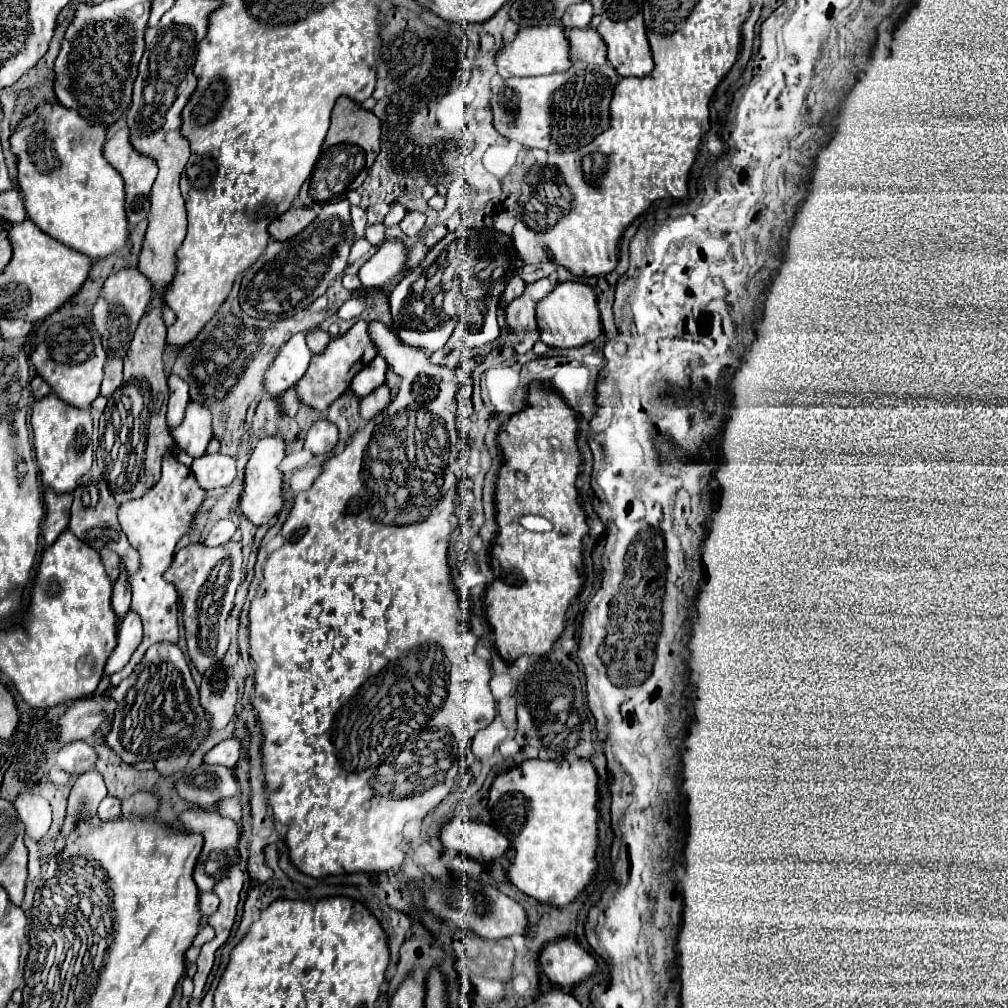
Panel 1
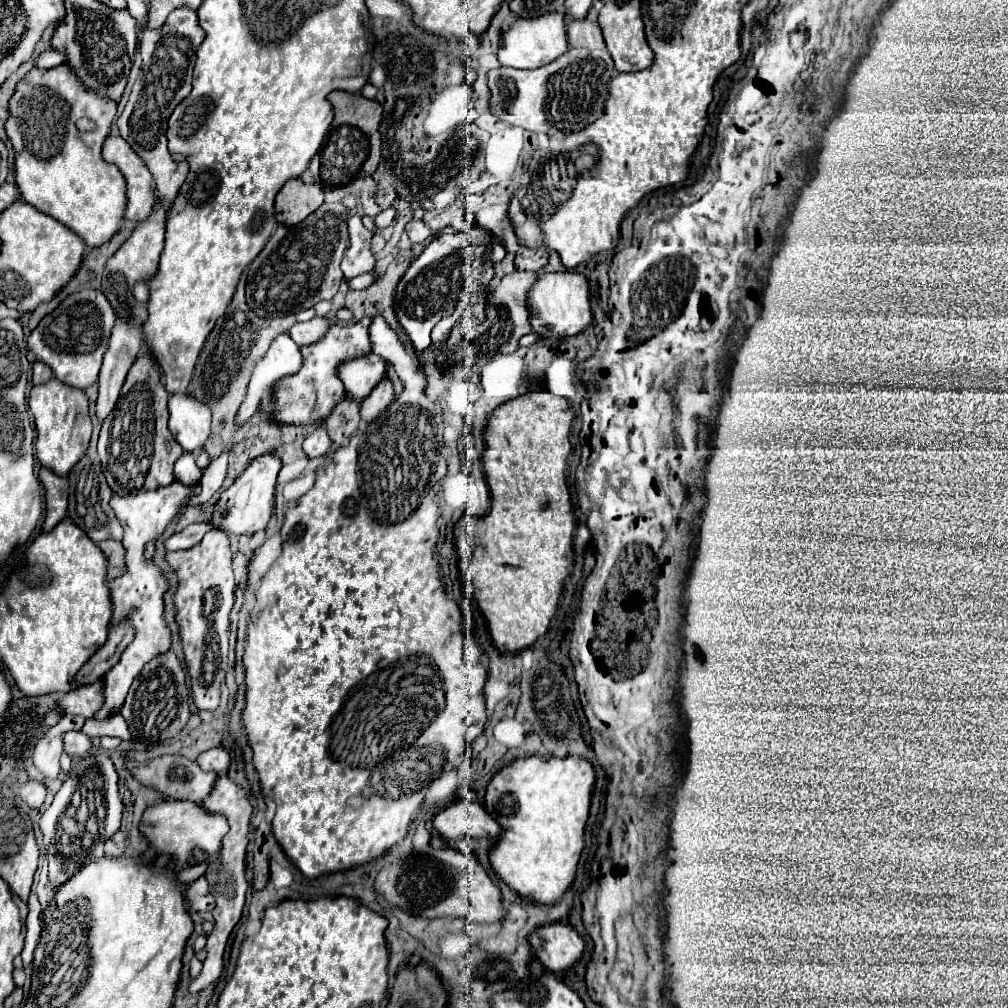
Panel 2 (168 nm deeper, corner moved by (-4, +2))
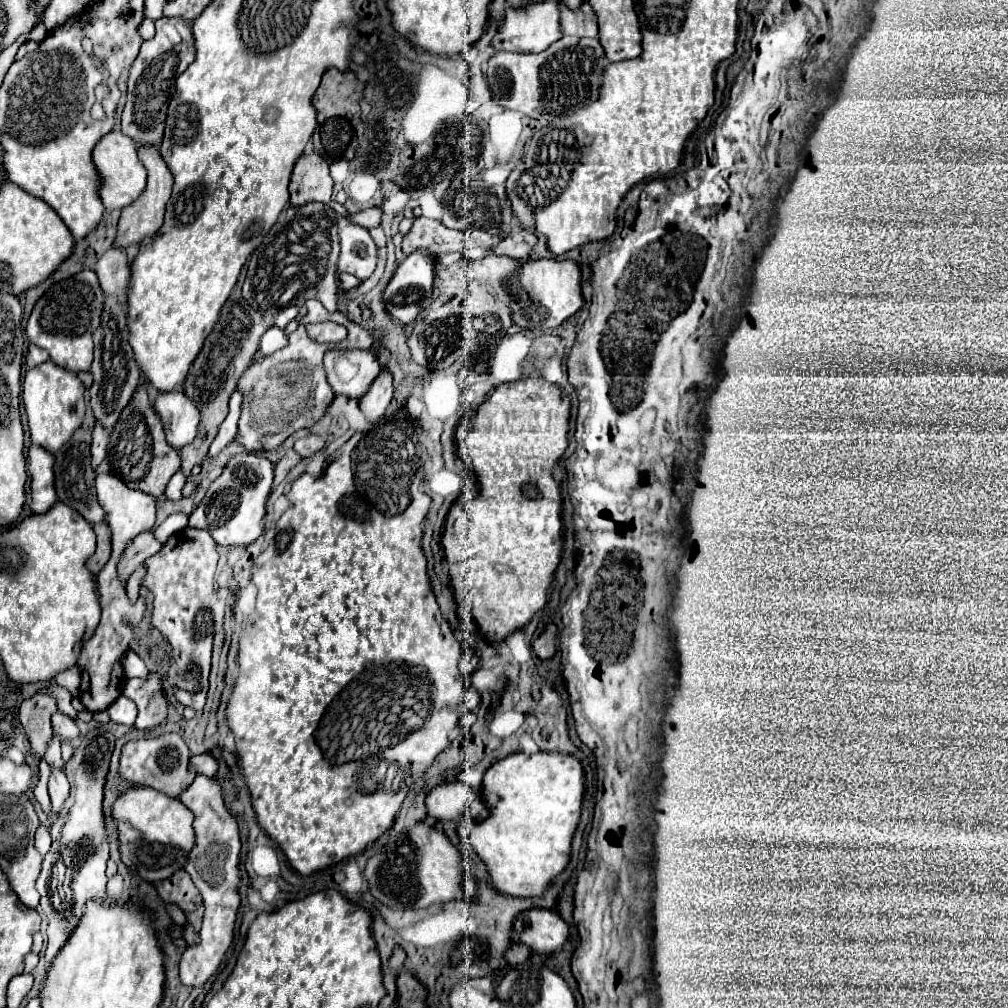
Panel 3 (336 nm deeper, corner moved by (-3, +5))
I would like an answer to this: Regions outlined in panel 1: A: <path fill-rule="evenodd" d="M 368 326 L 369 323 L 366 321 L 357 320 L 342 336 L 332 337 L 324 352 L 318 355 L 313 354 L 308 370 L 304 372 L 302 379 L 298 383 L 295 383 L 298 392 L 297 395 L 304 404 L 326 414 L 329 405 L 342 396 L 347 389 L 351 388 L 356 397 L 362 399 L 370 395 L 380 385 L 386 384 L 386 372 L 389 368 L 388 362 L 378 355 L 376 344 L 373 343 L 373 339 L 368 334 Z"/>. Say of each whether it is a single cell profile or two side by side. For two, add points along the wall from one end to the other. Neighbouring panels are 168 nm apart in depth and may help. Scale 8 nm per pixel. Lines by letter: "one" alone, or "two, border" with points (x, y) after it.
A: two, border (377, 354), (351, 380), (351, 387)

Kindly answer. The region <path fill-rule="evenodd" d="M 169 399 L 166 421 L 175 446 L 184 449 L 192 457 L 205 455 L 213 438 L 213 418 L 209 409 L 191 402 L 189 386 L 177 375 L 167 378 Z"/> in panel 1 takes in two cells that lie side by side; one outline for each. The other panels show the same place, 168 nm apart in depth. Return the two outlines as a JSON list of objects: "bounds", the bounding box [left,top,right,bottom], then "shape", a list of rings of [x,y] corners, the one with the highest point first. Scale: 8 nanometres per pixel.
[{"bounds":[166,375,189,429],"shape":[[[169,375],[167,378],[167,386],[169,388],[169,399],[167,404],[166,421],[168,427],[175,429],[182,424],[185,417],[185,411],[189,403],[189,386],[183,379],[177,375]]]},{"bounds":[171,402,213,457],"shape":[[[197,402],[189,403],[182,424],[171,429],[175,446],[184,449],[192,457],[205,455],[213,438],[213,418],[209,409]]]}]

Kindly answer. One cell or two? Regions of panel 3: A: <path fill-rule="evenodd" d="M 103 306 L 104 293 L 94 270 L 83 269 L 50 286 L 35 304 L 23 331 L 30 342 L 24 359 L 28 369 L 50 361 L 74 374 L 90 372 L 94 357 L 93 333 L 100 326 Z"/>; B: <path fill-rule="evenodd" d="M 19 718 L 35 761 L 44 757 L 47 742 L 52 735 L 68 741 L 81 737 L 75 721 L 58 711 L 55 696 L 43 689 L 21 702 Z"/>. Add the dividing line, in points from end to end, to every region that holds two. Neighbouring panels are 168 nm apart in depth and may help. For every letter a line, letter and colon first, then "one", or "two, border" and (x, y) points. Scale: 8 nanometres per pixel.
A: two, border (30, 343), (32, 342), (44, 349), (50, 360)
B: two, border (58, 711), (50, 717), (50, 724), (54, 734)

